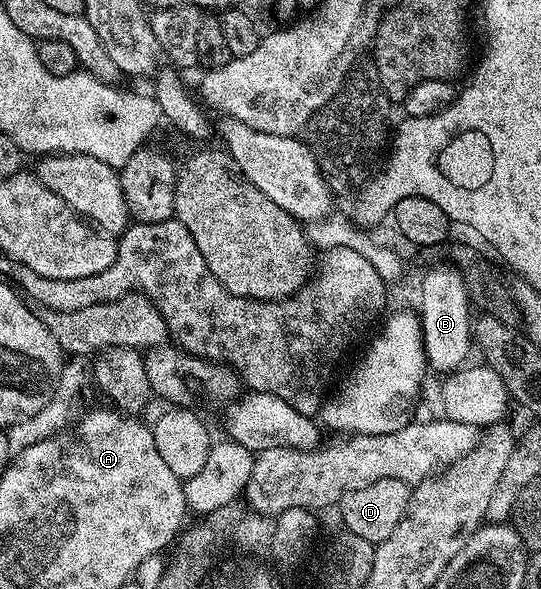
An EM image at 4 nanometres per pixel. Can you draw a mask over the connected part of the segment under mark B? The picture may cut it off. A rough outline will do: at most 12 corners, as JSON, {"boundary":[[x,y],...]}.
{"boundary":[[452,265],[424,276],[427,365],[447,376],[473,350],[473,310]]}

